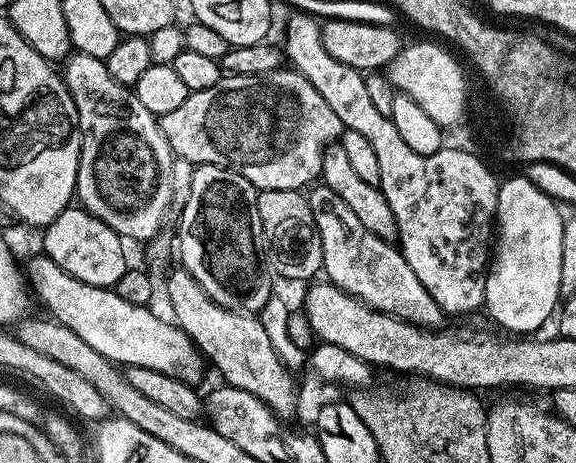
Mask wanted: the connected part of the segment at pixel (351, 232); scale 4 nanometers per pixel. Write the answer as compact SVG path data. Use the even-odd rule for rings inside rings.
M316 183L307 190L310 215L314 215L314 223L322 239L323 276L331 284L337 285L359 301L365 301L370 308L380 313L389 313L392 317L400 317L412 325L422 329L439 329L445 324L446 314L434 299L430 299L430 291L422 287L418 275L410 271L410 263L393 242L384 241L374 231L366 231L366 226L358 220L358 215L350 211L350 206L342 200L342 195L330 191L323 183Z

